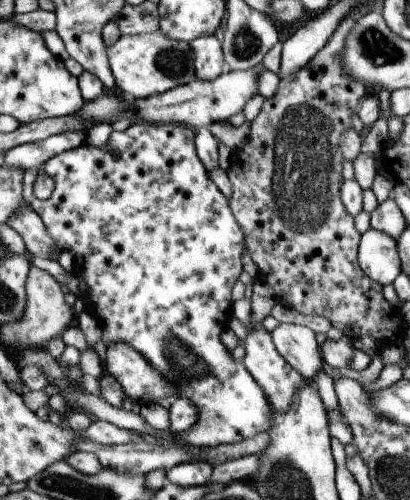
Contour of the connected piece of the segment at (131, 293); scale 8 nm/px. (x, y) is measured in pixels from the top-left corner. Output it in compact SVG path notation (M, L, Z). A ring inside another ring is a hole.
M147 121L135 122L126 131L112 131L106 147L98 147L85 143L76 149L65 151L48 160L43 166L44 172L50 176L55 188L48 199L40 200L35 196L35 180L39 176L39 169L29 169L24 174L24 197L30 207L43 219L49 234L56 240L59 251L69 250L73 254L73 267L71 273L80 278L86 286L83 296L87 296L87 303L96 316L103 330L102 340L109 346L113 343L129 343L138 350L160 373L166 376L170 383L177 387L177 396L193 402L197 408L198 420L196 425L186 433L174 432L175 446L204 449L229 443L239 442L244 438L267 433L274 424L274 415L269 410L268 402L259 384L243 368L241 360L235 362L229 356L230 352L219 340L221 330L225 328L227 320L231 320L231 286L243 268L241 267L241 253L245 250L245 232L239 226L232 214L228 200L213 184L208 173L197 158L196 131L177 123L148 123Z

